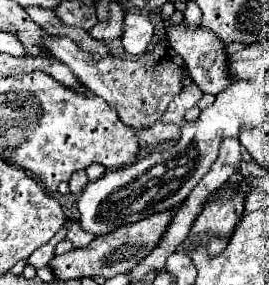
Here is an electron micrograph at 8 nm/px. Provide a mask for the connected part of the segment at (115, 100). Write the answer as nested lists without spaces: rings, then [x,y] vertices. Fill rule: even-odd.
[[[47,36],[47,48],[55,58],[59,58],[73,70],[73,74],[87,86],[89,92],[101,96],[107,104],[111,104],[111,108],[119,112],[121,122],[129,126],[135,136],[161,120],[167,106],[181,92],[181,80],[183,74],[187,74],[185,62],[177,52],[169,48],[167,42],[155,44],[149,52],[139,56],[139,60],[121,60],[117,56],[95,60],[67,36]]]

